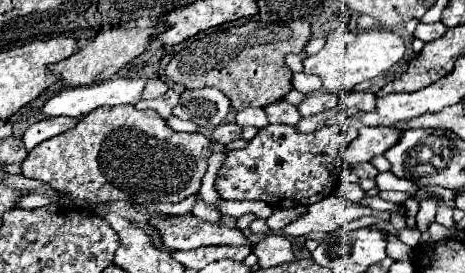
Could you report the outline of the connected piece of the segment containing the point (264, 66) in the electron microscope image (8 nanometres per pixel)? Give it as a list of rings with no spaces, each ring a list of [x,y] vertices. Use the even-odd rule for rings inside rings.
[[[301,19],[289,23],[249,21],[245,25],[229,27],[223,33],[209,33],[209,39],[193,39],[189,47],[169,61],[165,75],[169,81],[183,87],[221,89],[231,99],[231,107],[237,111],[247,107],[267,107],[281,101],[293,89],[293,73],[285,65],[285,55],[301,53],[309,43],[309,37],[311,27]],[[219,71],[223,71],[225,79],[219,79]]]

